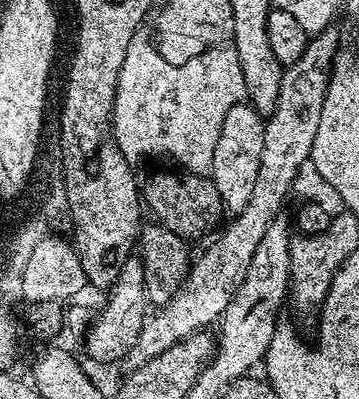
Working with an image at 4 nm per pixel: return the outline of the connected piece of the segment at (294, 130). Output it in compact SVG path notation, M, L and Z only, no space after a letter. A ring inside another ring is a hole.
M331 26L327 28L326 30L322 32L315 33L309 42L309 45L305 48L304 54L300 56L300 58L297 59L296 63L292 63L290 65L287 65L282 72L282 78L281 78L281 84L280 84L280 94L277 96L277 108L273 112L273 114L265 121L265 136L264 136L264 146L262 148L262 160L260 160L260 169L258 170L258 177L256 179L255 187L253 187L253 193L250 197L250 200L248 200L248 204L246 204L245 208L240 211L240 213L237 213L237 216L234 218L235 222L232 222L229 224L228 228L221 234L220 238L216 239L198 258L193 261L193 264L191 265L190 274L187 276L186 283L184 285L184 288L177 293L169 301L167 305L163 305L157 312L159 312L155 317L154 315L147 319L147 322L145 326L141 330L140 338L137 339L136 346L133 347L133 350L130 351L129 355L129 361L132 362L133 365L139 365L143 364L146 361L151 361L152 358L154 358L157 354L162 354L164 350L168 350L169 346L174 346L176 342L182 341L186 337L190 337L192 334L196 332L203 331L204 329L207 329L208 327L211 327L210 325L212 322L217 323L220 319L223 313L225 312L226 308L228 308L228 304L230 304L235 298L235 294L238 292L240 286L242 286L242 282L244 282L244 278L246 277L246 274L248 273L248 268L250 266L250 262L252 260L252 257L260 244L261 239L263 239L263 235L265 235L267 229L269 226L272 226L272 222L276 218L278 218L282 213L284 208L282 208L300 170L303 168L303 166L307 165L307 162L310 159L310 154L312 150L312 145L316 140L316 133L317 133L317 127L320 126L320 115L321 111L323 110L324 106L324 98L327 96L327 86L330 82L330 75L333 72L334 62L337 60L337 57L339 55L339 52L341 51L340 48L340 32L337 29L336 26Z

